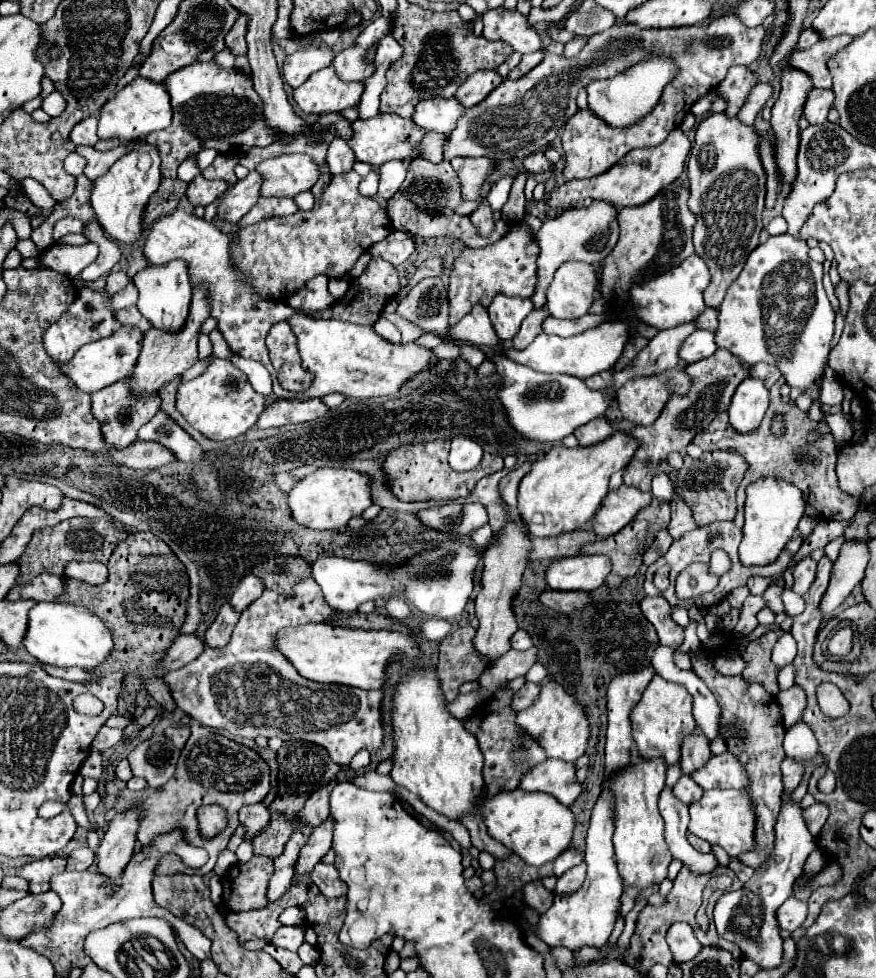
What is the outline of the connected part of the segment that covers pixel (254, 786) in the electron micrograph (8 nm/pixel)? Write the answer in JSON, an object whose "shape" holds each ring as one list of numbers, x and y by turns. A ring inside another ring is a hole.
{"shape":[[196,721,190,723,192,735,181,751,174,776,158,791,150,794,140,806,143,815,138,821,138,833,136,839,142,843,142,847,152,845,154,837,158,833,170,831,174,827,180,827,184,831,184,837,194,847,204,847,210,855,208,865,200,869,192,869,184,865,184,861,170,853,164,855,156,867,156,875,160,873,186,873,186,875,208,875,220,855,222,849,226,849,226,843,232,835,232,831,238,827,238,809,244,805,252,805,262,801,270,791,270,767,268,763,250,747,240,745,232,739,226,739,222,735,212,733,210,729,198,725],[188,759,188,767,185,763],[202,805,222,805,228,813,228,825,214,835,212,839,204,839,198,829,196,811]]}

